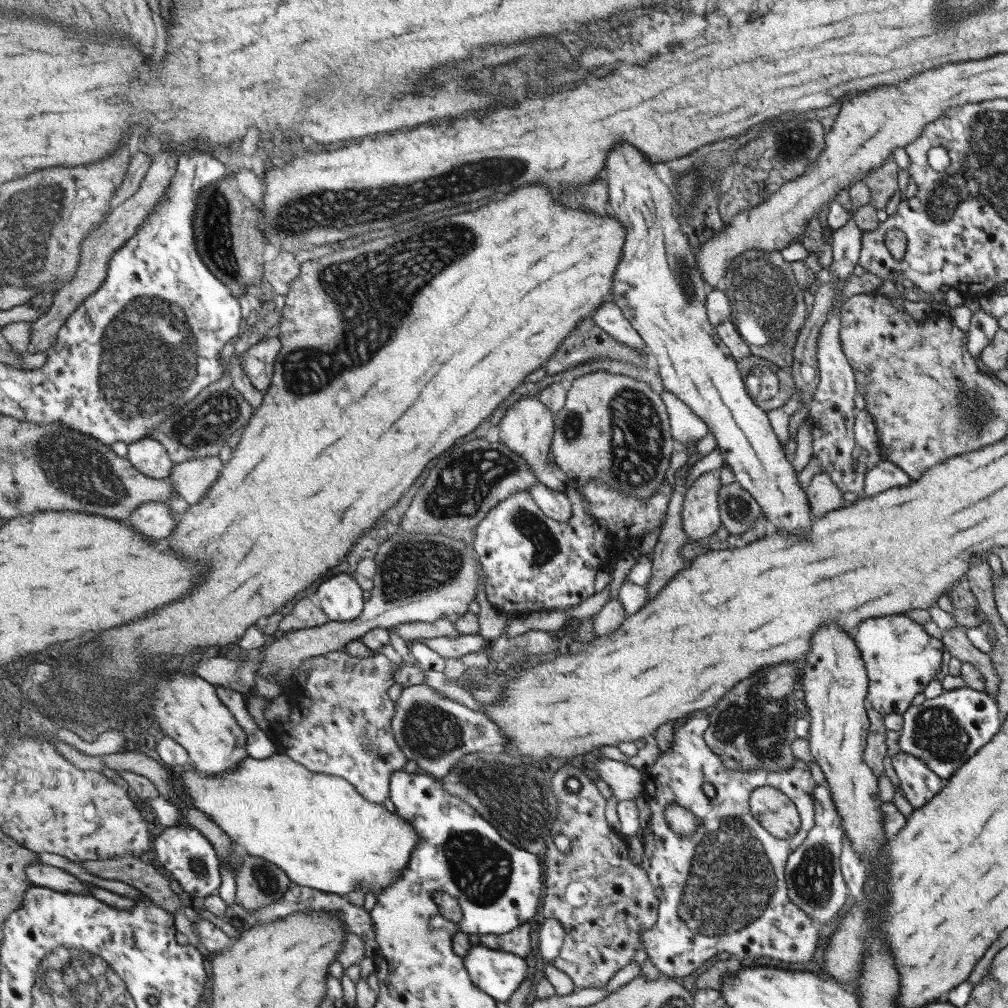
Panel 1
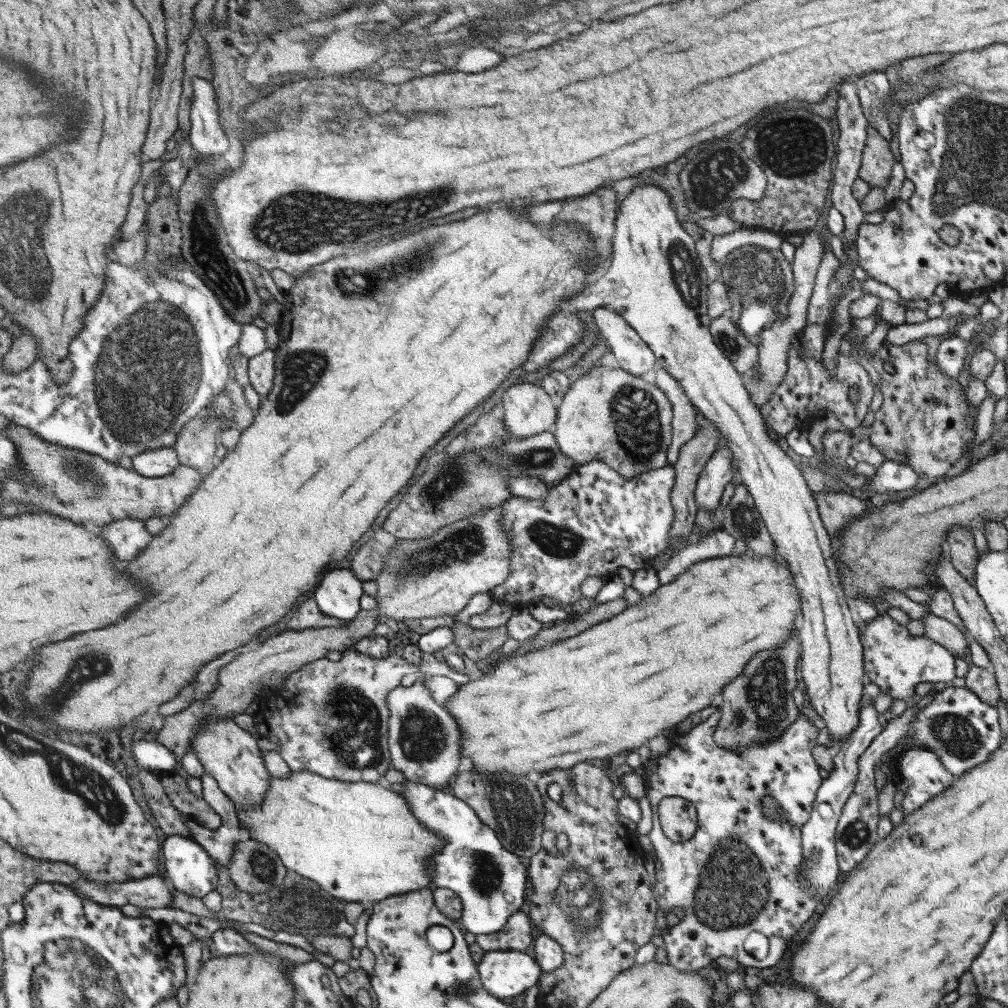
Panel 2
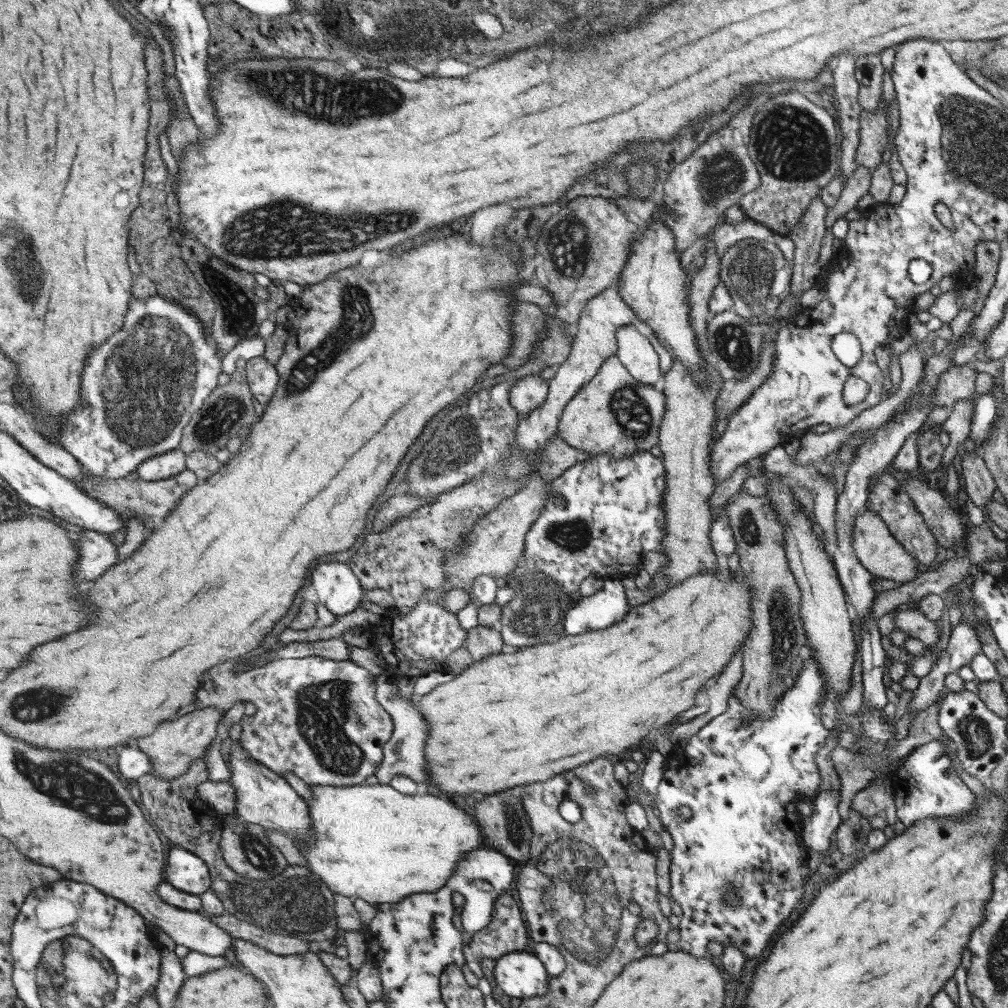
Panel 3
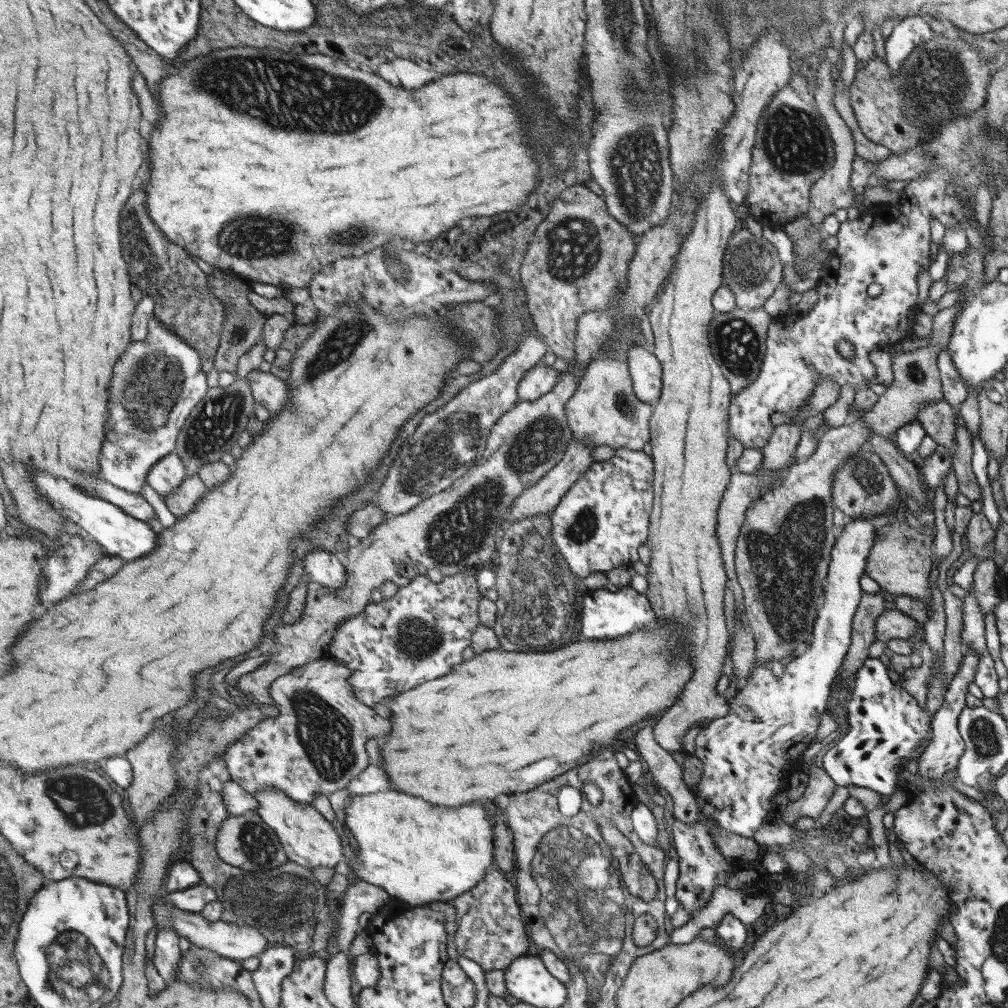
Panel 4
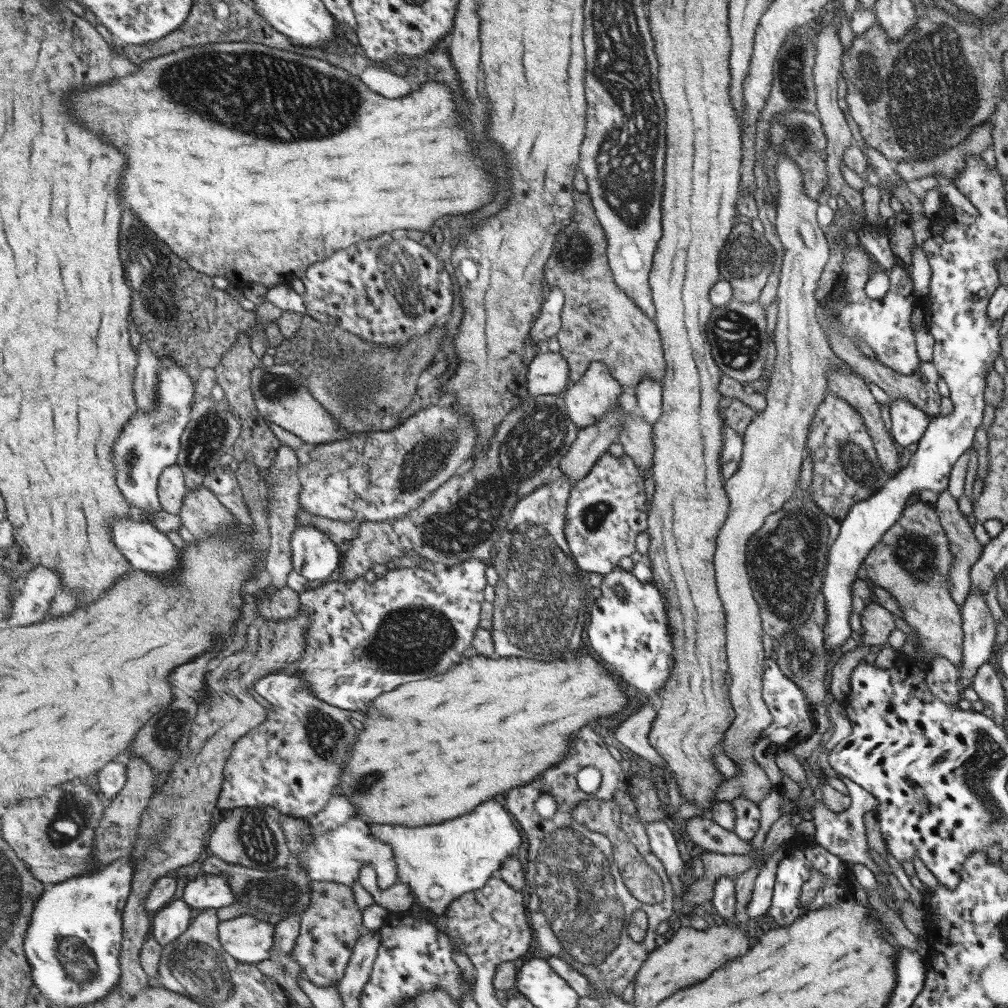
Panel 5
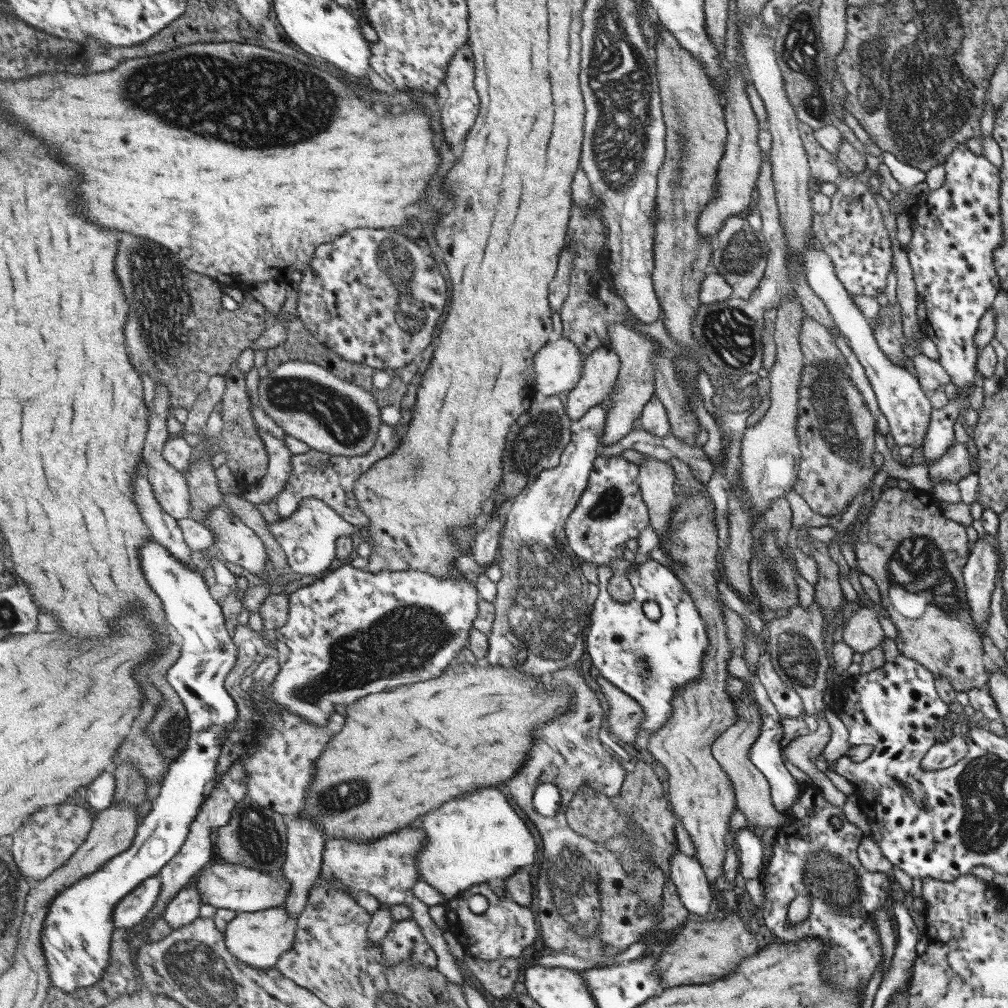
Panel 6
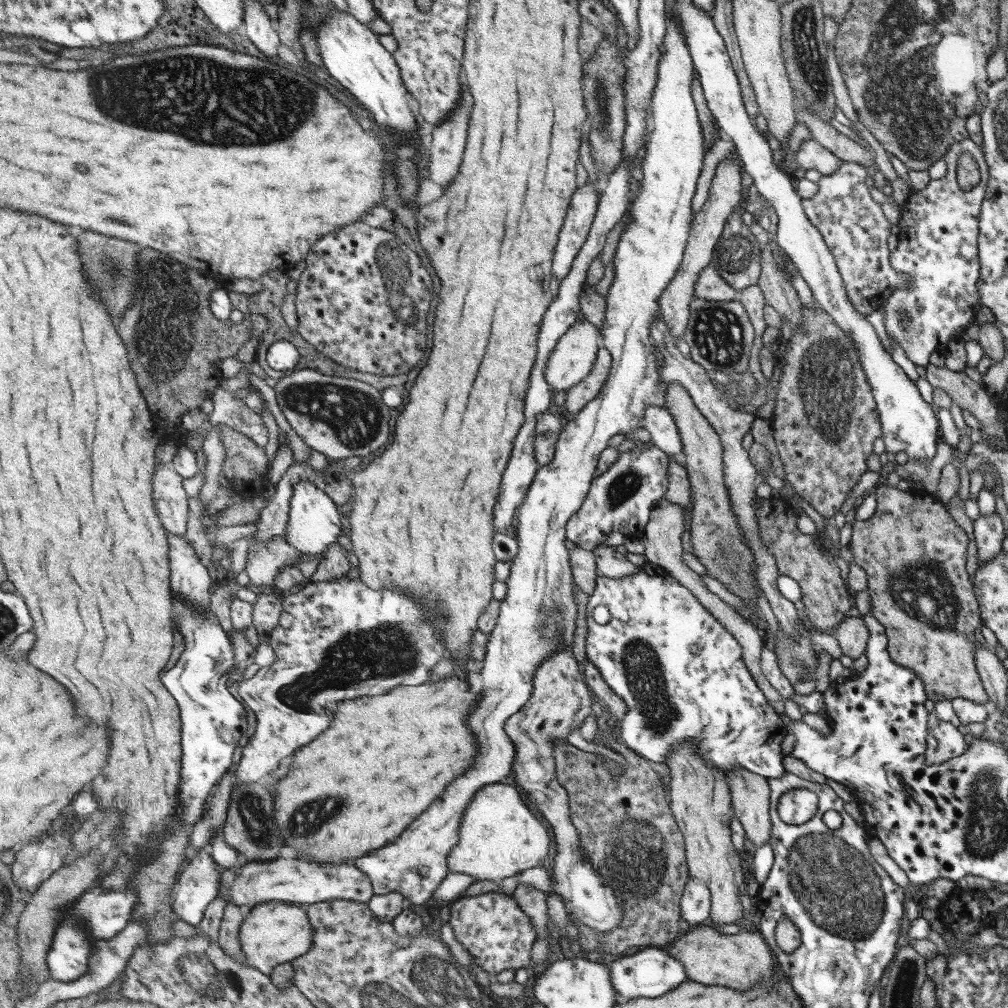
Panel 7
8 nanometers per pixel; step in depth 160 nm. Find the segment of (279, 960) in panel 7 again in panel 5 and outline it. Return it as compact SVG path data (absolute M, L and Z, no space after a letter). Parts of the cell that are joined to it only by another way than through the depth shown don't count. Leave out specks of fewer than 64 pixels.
M239 914L233 920L226 920L219 925L219 938L226 951L231 953L239 962L257 965L258 962L269 960L273 956L276 925L269 920L259 920L250 914Z

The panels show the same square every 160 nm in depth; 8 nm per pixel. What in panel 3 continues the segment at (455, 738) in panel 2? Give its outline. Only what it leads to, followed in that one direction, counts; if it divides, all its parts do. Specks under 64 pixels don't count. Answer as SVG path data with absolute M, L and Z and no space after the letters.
M383 673L376 677L378 681L377 699L382 703L383 708L391 714L395 722L395 732L389 743L384 747L384 761L376 772L375 776L379 783L388 785L393 776L397 774L407 776L421 784L431 784L431 776L427 772L427 756L425 756L425 746L427 746L427 736L429 736L429 726L425 722L425 716L421 710L415 706L410 698L401 698L399 696L399 678L393 678L389 673Z

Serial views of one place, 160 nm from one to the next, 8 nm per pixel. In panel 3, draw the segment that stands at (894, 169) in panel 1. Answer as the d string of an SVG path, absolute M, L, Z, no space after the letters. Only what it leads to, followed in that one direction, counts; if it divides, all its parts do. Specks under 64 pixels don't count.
M879 99L879 105L873 113L859 110L859 143L855 149L854 160L857 166L863 166L869 171L875 171L882 164L881 152L887 143L887 112L890 104Z

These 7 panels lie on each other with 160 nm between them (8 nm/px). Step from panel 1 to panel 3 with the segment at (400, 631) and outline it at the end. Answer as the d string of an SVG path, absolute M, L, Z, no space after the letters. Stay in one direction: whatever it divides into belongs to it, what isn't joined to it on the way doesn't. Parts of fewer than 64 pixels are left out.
M476 626L468 632L468 638L466 649L473 662L481 662L493 654L501 653L505 646L502 632L497 627Z

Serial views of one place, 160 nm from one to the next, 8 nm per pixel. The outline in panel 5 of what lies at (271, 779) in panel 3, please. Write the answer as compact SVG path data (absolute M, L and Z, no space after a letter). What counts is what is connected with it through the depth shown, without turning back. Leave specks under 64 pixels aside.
M291 815L279 816L279 821L286 831L292 857L303 861L308 868L308 877L314 881L329 881L348 884L351 888L360 882L362 867L371 867L377 871L378 883L383 890L391 888L398 882L398 862L390 844L377 840L370 832L370 824L363 819L353 818L338 829L327 831L322 835L313 835L310 843L306 836L312 832L307 819Z

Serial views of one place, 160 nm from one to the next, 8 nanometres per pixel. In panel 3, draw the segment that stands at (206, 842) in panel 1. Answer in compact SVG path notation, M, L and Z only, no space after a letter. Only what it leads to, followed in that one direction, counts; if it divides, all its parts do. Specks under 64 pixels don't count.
M172 845L165 874L175 888L197 895L212 889L214 882L206 861L194 852L177 845Z

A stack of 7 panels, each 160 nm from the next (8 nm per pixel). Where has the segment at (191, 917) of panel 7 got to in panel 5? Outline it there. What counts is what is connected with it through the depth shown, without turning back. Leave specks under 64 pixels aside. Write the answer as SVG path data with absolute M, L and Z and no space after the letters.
M182 898L153 914L151 936L164 947L179 938L191 926L192 906Z

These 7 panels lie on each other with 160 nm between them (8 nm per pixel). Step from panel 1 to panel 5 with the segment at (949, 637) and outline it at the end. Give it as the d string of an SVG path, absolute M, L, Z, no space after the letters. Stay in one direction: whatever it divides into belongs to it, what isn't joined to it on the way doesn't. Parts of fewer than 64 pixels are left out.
M875 602L869 603L859 615L863 634L855 636L858 646L877 646L888 642L889 632L895 630L893 616Z

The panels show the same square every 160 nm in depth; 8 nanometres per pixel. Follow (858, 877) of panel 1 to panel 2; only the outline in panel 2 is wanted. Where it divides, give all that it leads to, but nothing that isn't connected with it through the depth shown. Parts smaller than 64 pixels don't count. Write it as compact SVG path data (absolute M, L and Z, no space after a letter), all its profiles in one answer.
M905 708L905 711L900 716L895 716L894 719L887 722L885 729L871 741L865 752L858 758L857 778L852 793L847 797L843 805L834 832L836 862L839 865L839 870L841 870L841 875L847 875L848 872L851 872L861 863L869 853L870 848L880 839L876 833L879 811L876 802L877 790L874 785L873 768L877 765L877 760L879 760L881 754L895 747L897 740L901 736L912 736L913 727L911 727L911 724L918 719L920 712L921 710L915 711L914 708Z

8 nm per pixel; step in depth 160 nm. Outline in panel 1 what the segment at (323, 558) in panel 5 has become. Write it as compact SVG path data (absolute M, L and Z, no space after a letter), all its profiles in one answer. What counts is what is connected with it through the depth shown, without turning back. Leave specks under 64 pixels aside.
M339 573L321 583L316 590L321 609L331 621L353 621L364 612L363 588L348 573Z

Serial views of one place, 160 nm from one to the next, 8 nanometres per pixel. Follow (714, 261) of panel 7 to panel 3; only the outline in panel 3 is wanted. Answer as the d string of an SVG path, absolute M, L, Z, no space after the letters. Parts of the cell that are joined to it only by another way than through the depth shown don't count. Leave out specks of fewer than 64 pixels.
M753 238L741 240L720 256L719 280L732 300L731 311L747 320L767 325L767 317L776 314L778 304L790 294L792 263L785 260L771 241Z

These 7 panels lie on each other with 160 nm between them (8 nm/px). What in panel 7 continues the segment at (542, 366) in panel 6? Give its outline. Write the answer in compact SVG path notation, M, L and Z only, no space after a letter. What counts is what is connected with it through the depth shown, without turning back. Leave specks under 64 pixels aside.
M576 321L574 325L559 339L555 350L549 355L547 368L545 369L545 379L551 385L553 390L569 390L583 383L587 379L589 372L593 368L594 360L596 359L601 334L596 325L590 321Z

